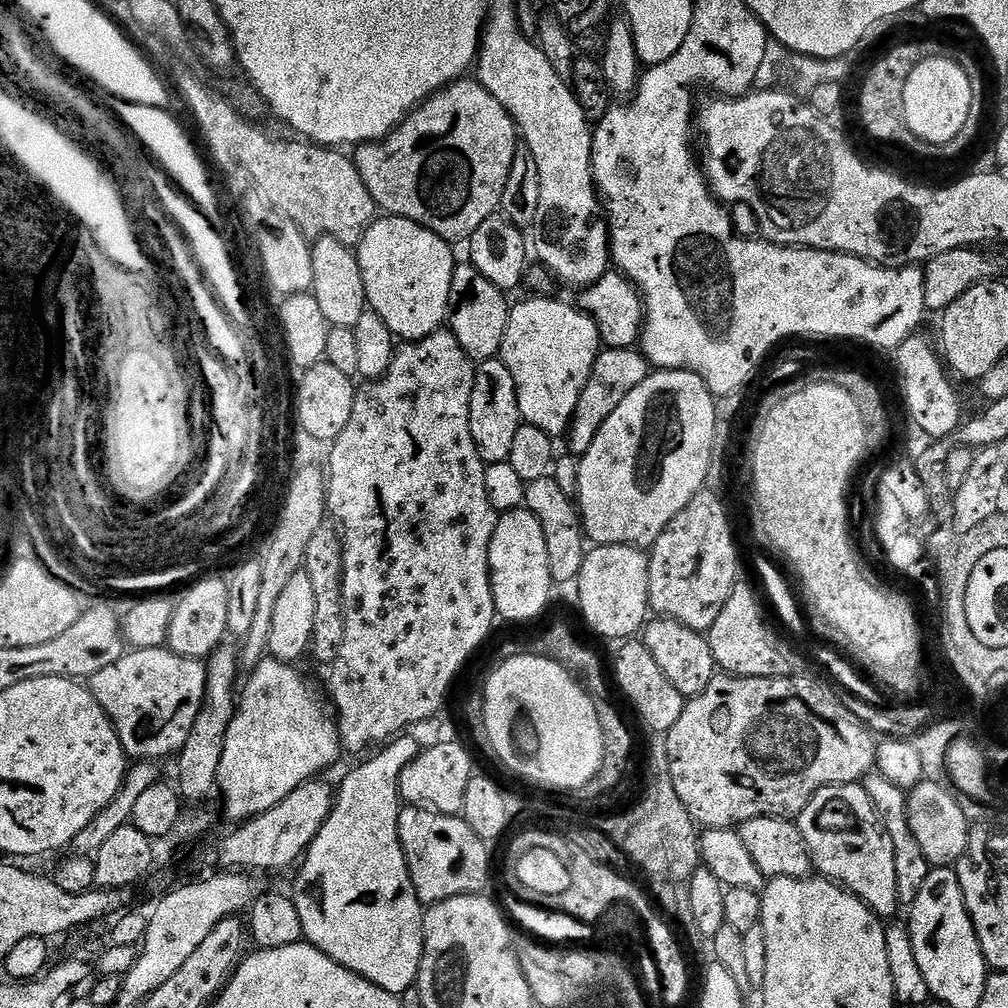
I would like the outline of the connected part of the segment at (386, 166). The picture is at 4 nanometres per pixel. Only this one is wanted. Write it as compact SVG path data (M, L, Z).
M465 78L434 93L389 136L372 144L359 145L354 159L358 174L362 174L362 180L381 213L418 222L418 226L438 234L443 240L467 242L486 218L501 211L502 194L516 161L516 140L518 144L517 126L502 102L498 102L490 90L483 88L479 79Z

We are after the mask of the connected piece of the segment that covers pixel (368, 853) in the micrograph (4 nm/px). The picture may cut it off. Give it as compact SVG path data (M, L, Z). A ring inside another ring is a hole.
M412 734L401 735L372 754L377 756L369 755L369 760L361 768L354 769L341 782L340 788L338 784L330 818L302 857L294 891L298 914L302 917L304 940L342 967L366 977L374 986L397 998L403 997L403 992L413 991L424 957L426 908L416 892L416 881L412 878L408 853L404 851L400 835L400 775L421 751L422 744Z

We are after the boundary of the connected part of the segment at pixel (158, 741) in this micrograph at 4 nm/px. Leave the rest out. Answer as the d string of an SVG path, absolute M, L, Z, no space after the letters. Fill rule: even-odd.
M137 648L125 651L124 657L106 670L90 677L92 697L99 702L102 710L116 725L124 752L136 762L161 762L167 756L175 757L184 751L196 723L200 721L200 710L204 706L204 691L208 685L208 673L205 665L188 656L180 656L171 648Z

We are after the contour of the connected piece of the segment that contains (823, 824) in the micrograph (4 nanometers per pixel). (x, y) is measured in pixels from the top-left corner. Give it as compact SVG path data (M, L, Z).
M863 783L831 784L814 794L798 817L800 833L806 842L808 852L812 856L815 871L821 877L834 884L848 889L853 896L863 902L875 916L889 918L902 908L898 894L898 866L894 858L894 842L890 842L890 834L886 830L880 811L874 806L870 794L866 794Z

